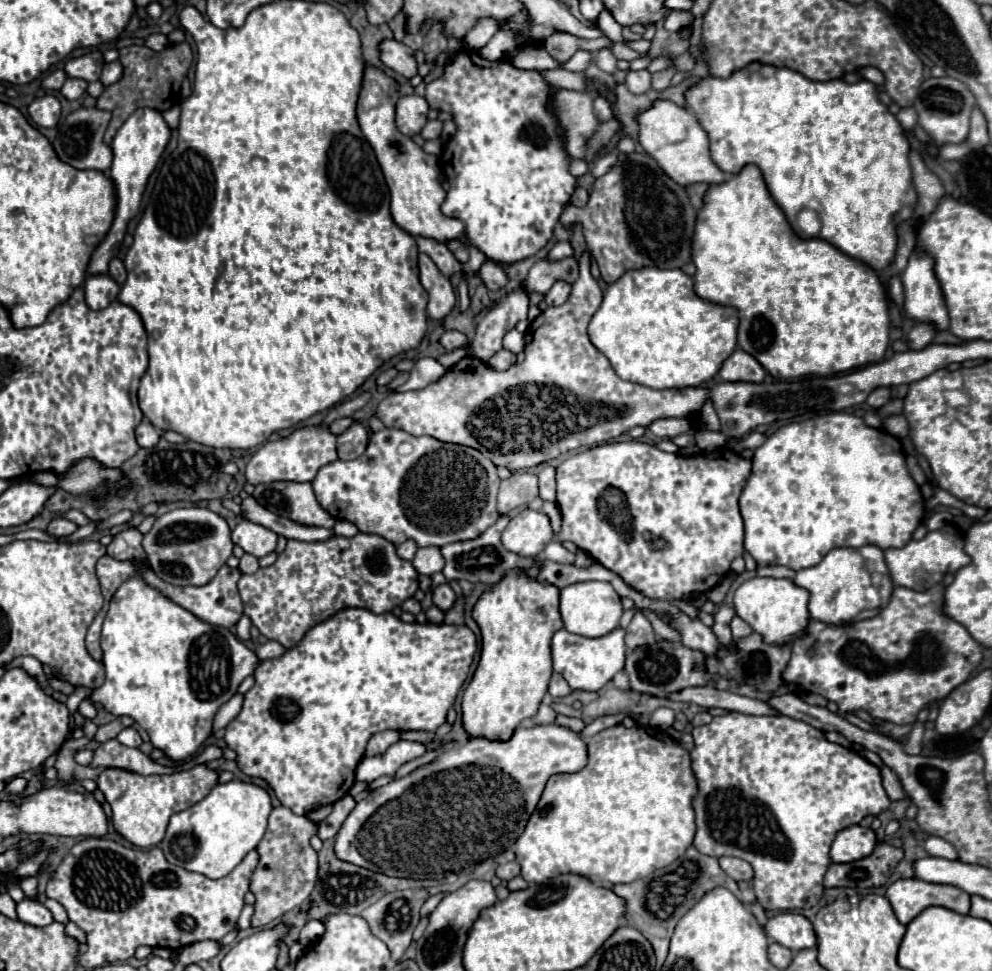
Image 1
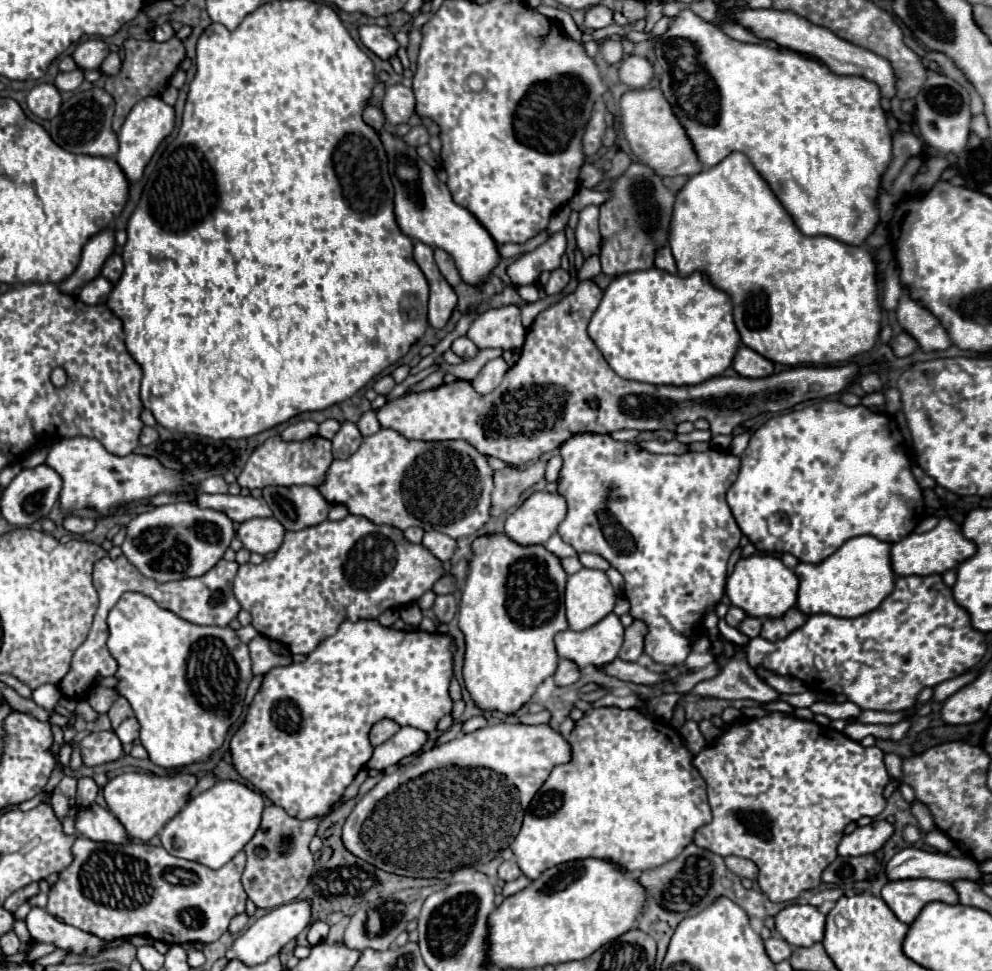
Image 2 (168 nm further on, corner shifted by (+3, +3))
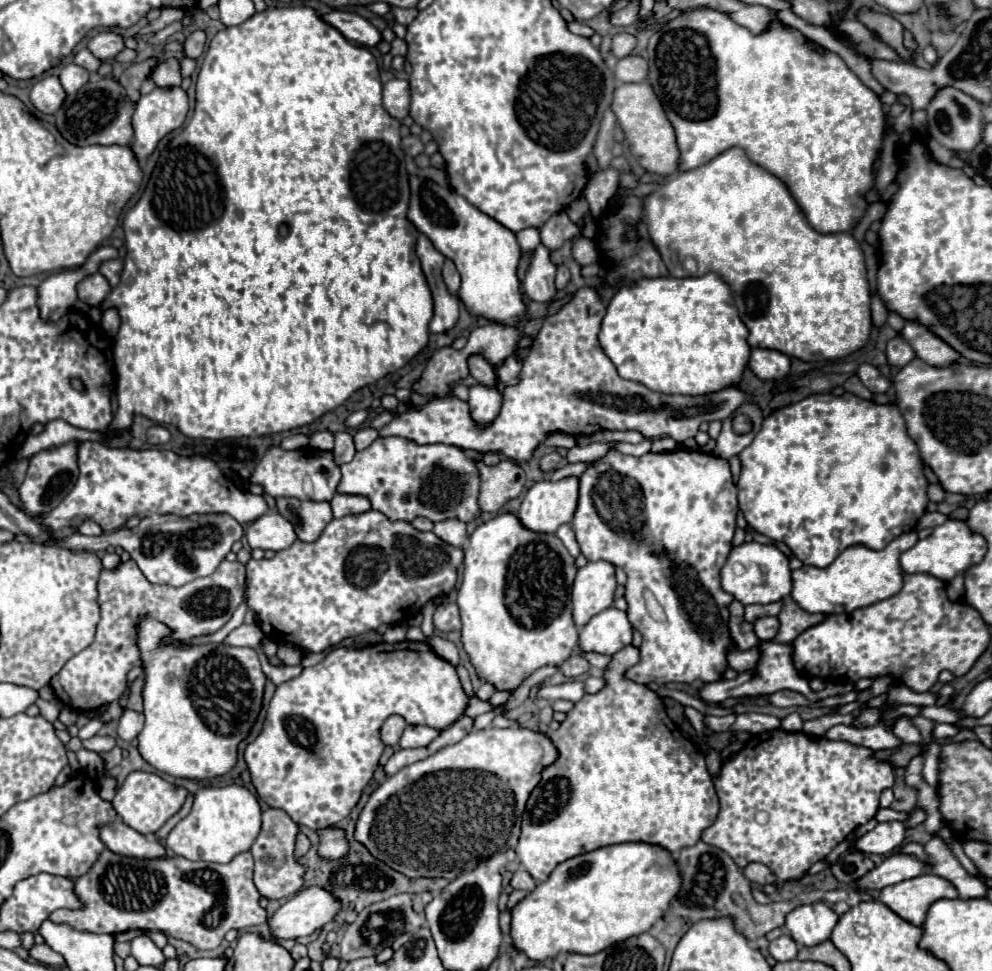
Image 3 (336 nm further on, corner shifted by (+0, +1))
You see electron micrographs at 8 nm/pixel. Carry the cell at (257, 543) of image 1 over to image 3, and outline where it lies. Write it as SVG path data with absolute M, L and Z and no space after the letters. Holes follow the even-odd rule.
M267 512L265 516L257 518L249 528L247 528L247 542L251 548L261 548L261 550L285 550L295 542L295 532L293 526L279 514L279 512Z

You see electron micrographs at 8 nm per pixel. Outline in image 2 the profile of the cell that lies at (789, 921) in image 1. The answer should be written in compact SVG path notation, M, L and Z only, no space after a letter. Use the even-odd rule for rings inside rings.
M790 904L776 914L776 930L790 946L812 946L824 938L826 914L810 904Z

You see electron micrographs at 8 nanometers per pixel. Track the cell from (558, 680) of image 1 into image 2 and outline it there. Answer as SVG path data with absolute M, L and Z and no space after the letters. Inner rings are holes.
M562 658L560 664L558 664L558 670L556 670L556 674L554 674L554 682L556 682L558 686L568 686L568 684L574 684L580 676L582 676L580 668L578 668L574 662Z

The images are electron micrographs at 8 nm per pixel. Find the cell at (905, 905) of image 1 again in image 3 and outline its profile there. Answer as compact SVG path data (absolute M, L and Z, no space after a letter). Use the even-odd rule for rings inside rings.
M923 874L887 886L879 896L885 906L889 906L895 914L911 922L913 926L921 926L925 922L929 906L941 898L957 898L957 890L953 888L953 884L949 884L949 880L935 874Z

